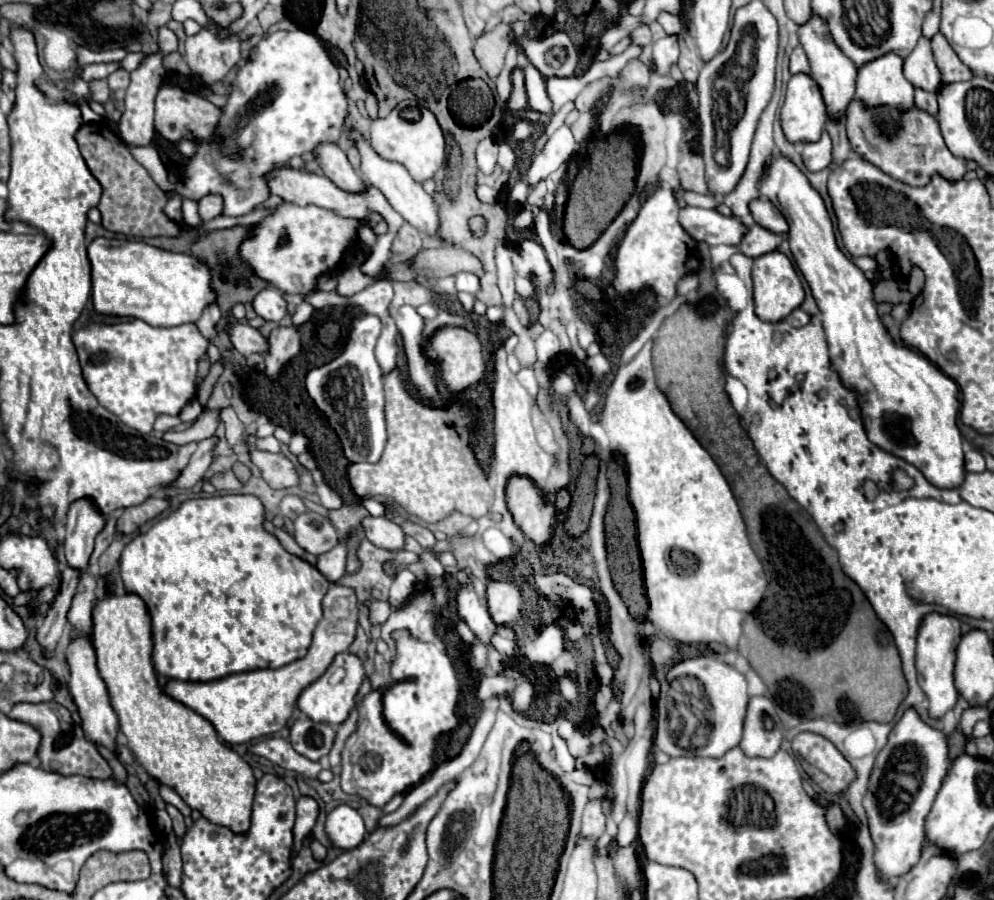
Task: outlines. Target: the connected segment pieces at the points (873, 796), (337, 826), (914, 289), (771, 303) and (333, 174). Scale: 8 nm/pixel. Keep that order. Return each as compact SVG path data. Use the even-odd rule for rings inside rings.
M906 708L900 722L894 724L886 746L876 756L868 792L864 796L870 834L876 844L874 862L882 878L898 878L920 860L926 842L926 818L948 766L948 734L928 726L914 708Z
M340 804L336 806L328 818L326 818L326 832L332 840L334 846L342 850L352 850L358 844L364 842L366 830L364 830L364 820L358 814L358 810Z
M914 270L912 276L910 276L910 280L908 280L908 292L912 296L918 296L920 290L922 290L922 286L924 286L924 274L920 274L920 270Z
M780 250L762 254L754 258L754 268L752 268L752 282L754 282L754 304L756 304L756 314L762 320L768 322L778 322L786 318L794 308L798 308L804 300L804 290L800 284L800 278L788 260Z
M322 142L318 144L312 154L316 156L316 162L320 164L320 168L324 170L324 174L342 190L348 192L358 192L364 190L364 182L360 180L360 176L352 170L344 150L334 144L334 142Z

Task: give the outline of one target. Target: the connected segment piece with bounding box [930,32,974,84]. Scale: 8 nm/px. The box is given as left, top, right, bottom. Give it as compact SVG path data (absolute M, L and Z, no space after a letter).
M938 32L930 42L932 42L936 64L940 66L942 74L944 74L944 84L974 78L974 72L958 58L958 54L952 50L952 46L948 44L948 40L944 38L942 32Z

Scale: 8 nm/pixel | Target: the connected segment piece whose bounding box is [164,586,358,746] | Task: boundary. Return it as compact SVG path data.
M332 586L322 602L322 610L324 610L324 616L314 630L314 640L304 658L294 660L276 670L270 670L270 668L250 670L250 672L230 674L226 678L206 682L206 684L168 680L164 686L164 692L170 698L198 712L202 718L206 718L226 744L234 746L234 744L250 742L260 736L276 734L278 730L284 728L284 724L292 716L298 694L316 678L320 678L330 666L330 662L334 660L334 656L338 652L346 652L354 640L358 608L356 608L356 596L350 588Z

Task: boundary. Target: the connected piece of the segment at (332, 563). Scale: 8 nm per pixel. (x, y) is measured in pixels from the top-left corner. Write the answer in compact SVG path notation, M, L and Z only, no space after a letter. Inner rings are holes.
M338 544L328 554L318 556L318 570L330 582L336 582L344 574L344 562L346 562L346 548L342 544Z

